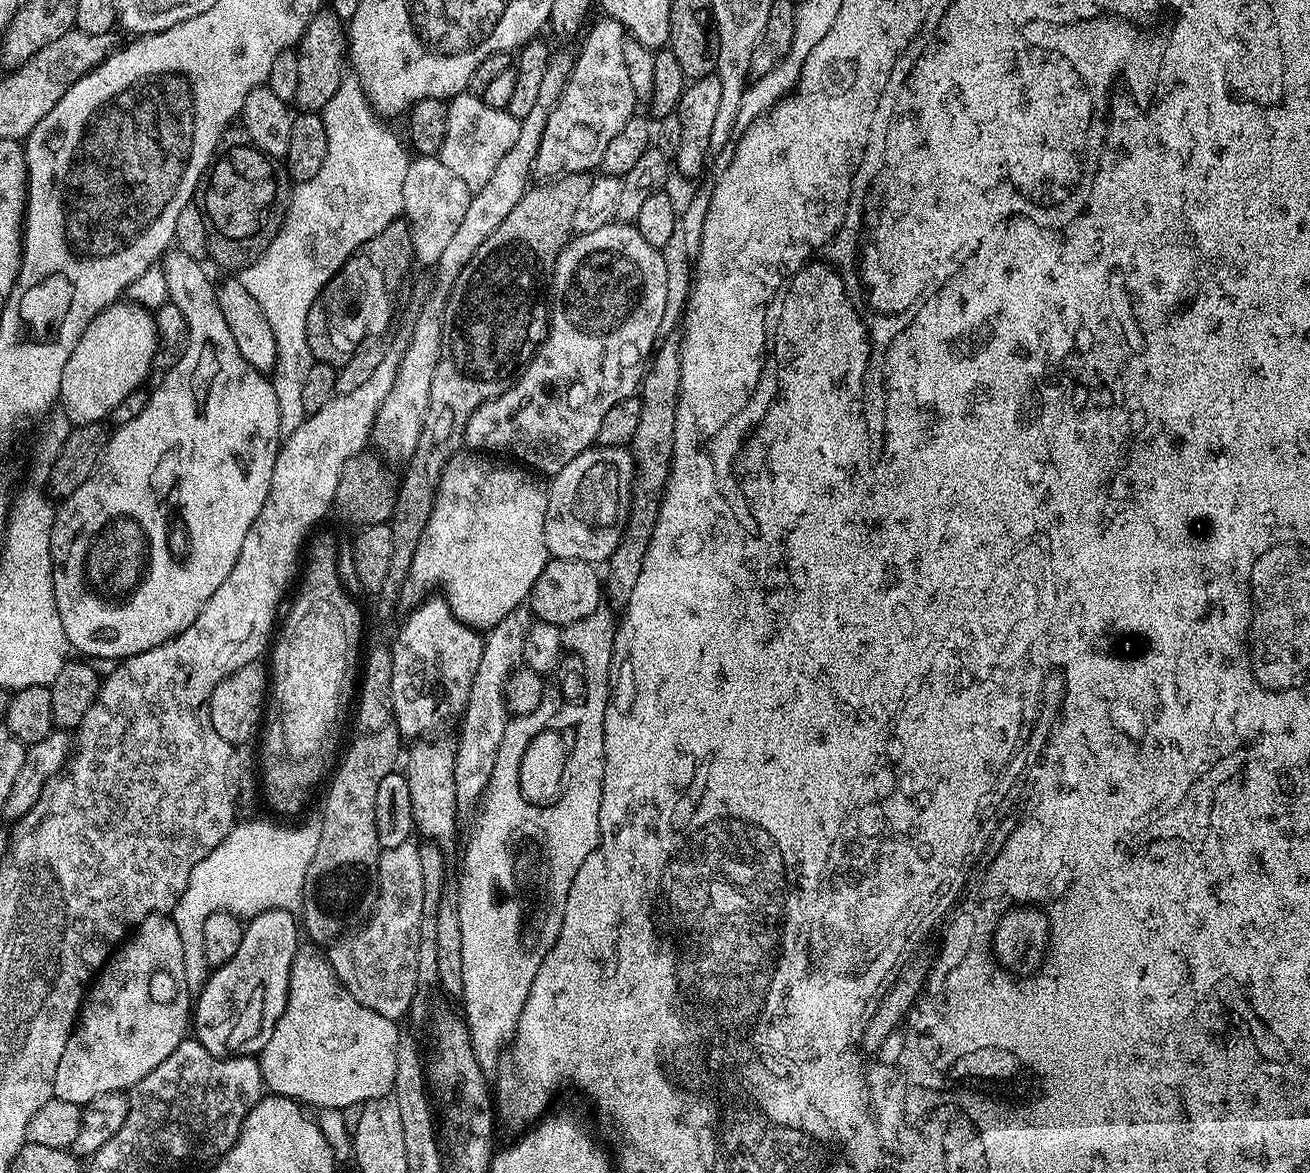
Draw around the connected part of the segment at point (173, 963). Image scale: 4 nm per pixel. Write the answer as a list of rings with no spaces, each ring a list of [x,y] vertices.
[[[171,915],[148,916],[142,923],[136,925],[131,935],[113,951],[110,959],[100,969],[95,977],[94,984],[95,987],[87,993],[86,999],[79,1005],[78,1019],[72,1029],[72,1037],[66,1042],[66,1050],[62,1050],[62,1062],[58,1062],[58,1074],[54,1074],[54,1090],[52,1091],[55,1099],[62,1102],[74,1102],[81,1106],[89,1104],[90,1101],[102,1094],[124,1092],[131,1089],[132,1085],[138,1083],[142,1078],[146,1078],[146,1074],[150,1074],[150,1070],[154,1070],[154,1066],[166,1062],[166,1058],[170,1056],[177,1055],[181,1039],[187,1033],[184,1031],[189,1031],[190,993],[186,982],[186,974],[184,973],[184,963],[182,962],[182,938],[178,938],[178,926],[173,922]]]

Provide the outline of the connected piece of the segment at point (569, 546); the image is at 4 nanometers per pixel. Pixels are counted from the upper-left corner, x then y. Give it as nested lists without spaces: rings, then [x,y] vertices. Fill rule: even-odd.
[[[593,446],[587,448],[582,454],[578,454],[574,458],[570,458],[570,462],[566,462],[566,466],[562,466],[562,470],[558,470],[551,477],[552,485],[547,485],[546,491],[548,493],[548,505],[546,506],[546,522],[544,523],[544,537],[546,538],[546,546],[548,547],[549,557],[557,560],[585,560],[587,564],[593,566],[603,565],[605,562],[612,559],[616,545],[622,539],[622,533],[625,531],[626,525],[629,523],[630,513],[634,508],[634,485],[638,479],[638,469],[636,466],[636,459],[632,457],[631,451],[627,447],[617,446],[614,448],[602,448]]]

